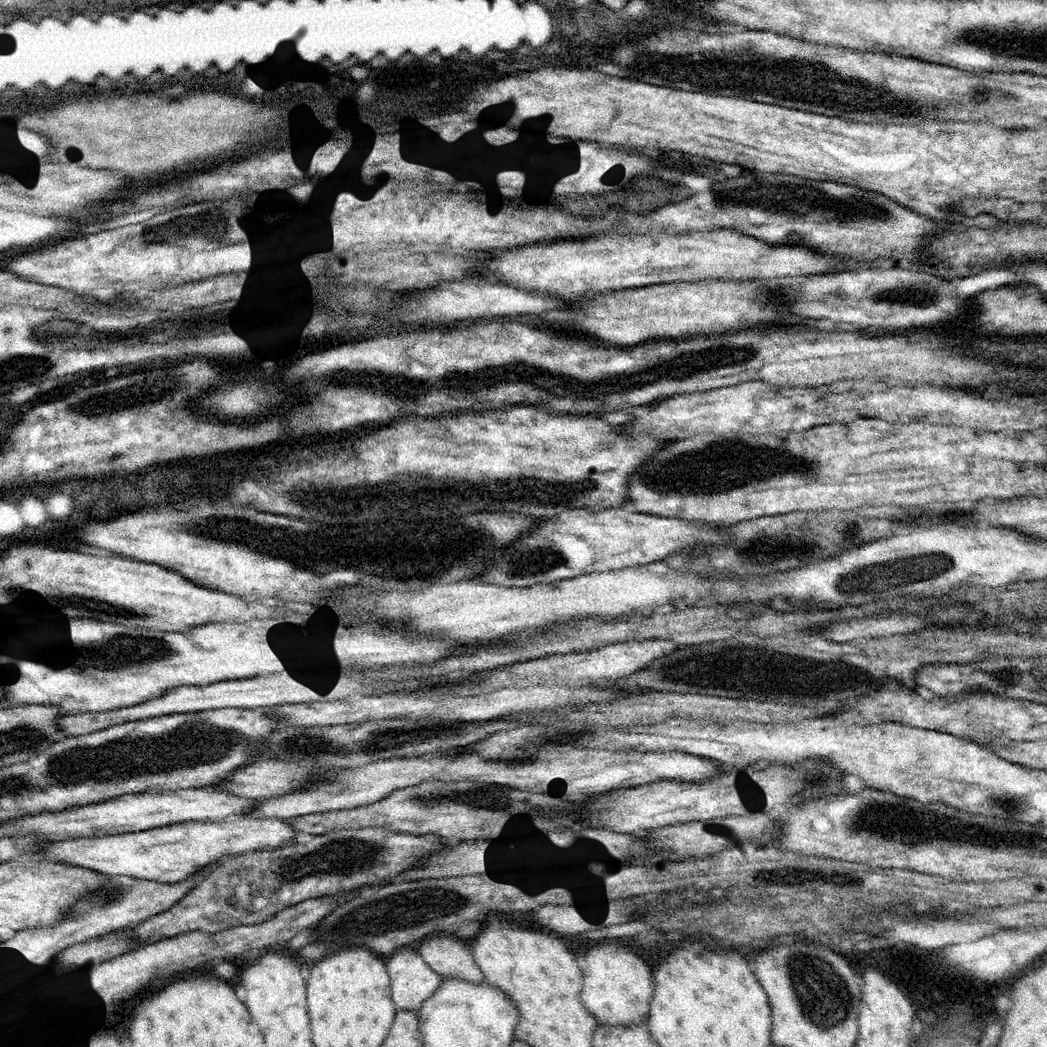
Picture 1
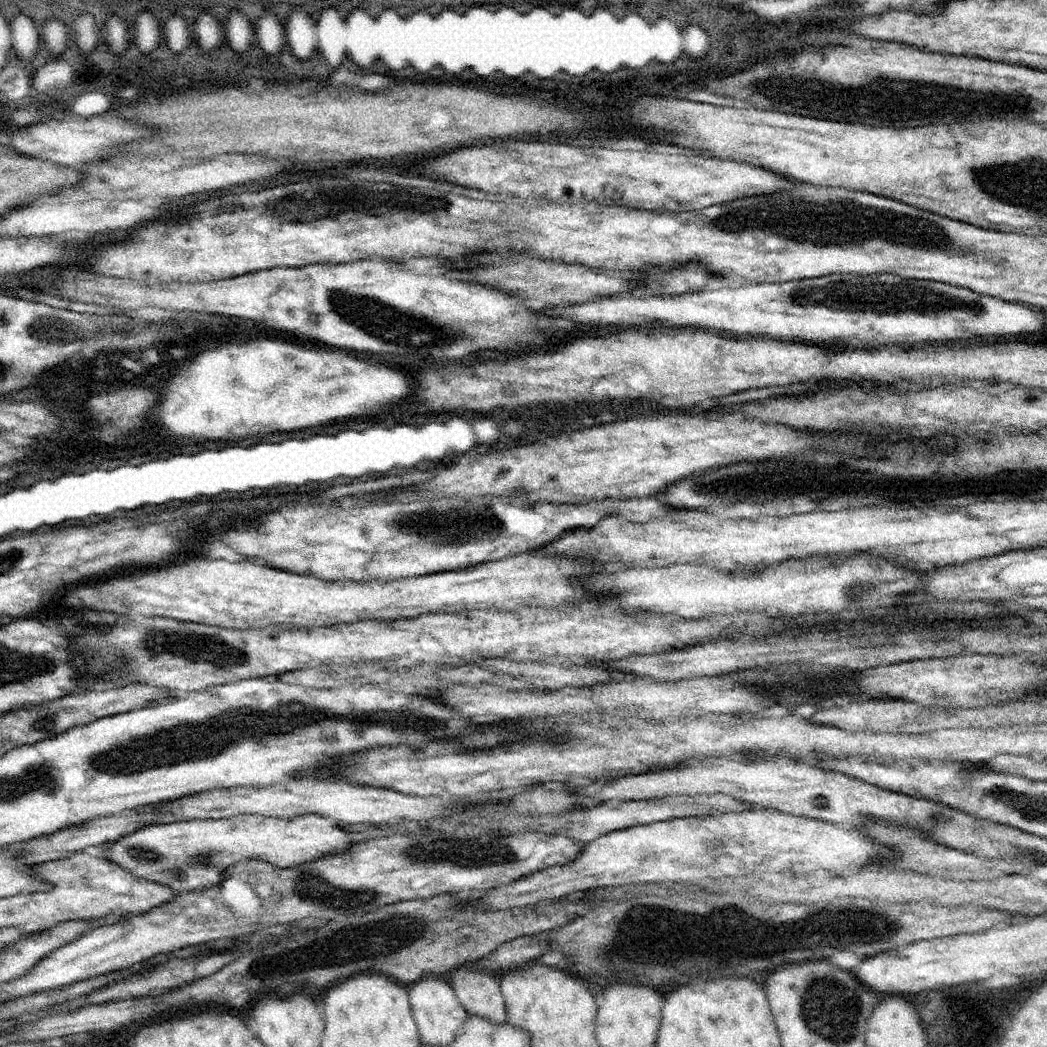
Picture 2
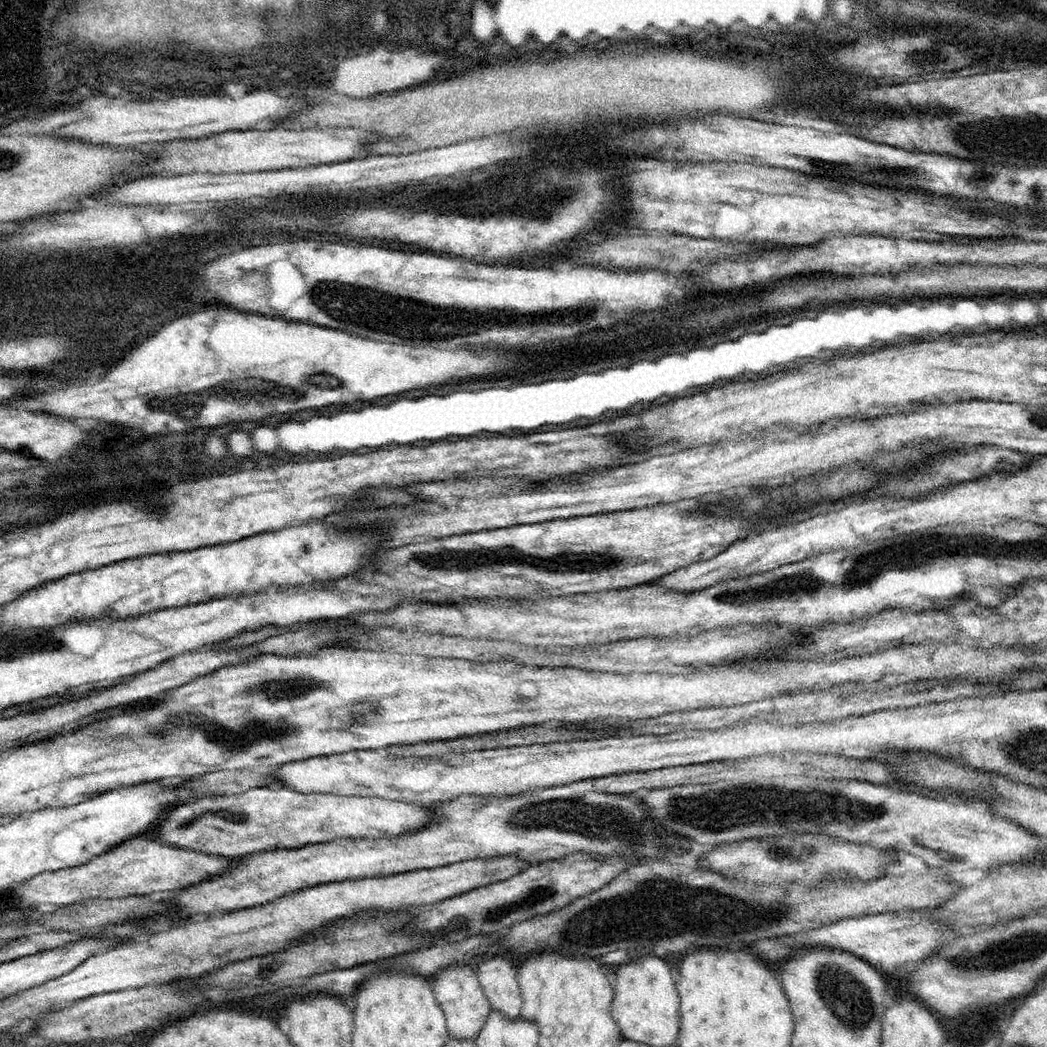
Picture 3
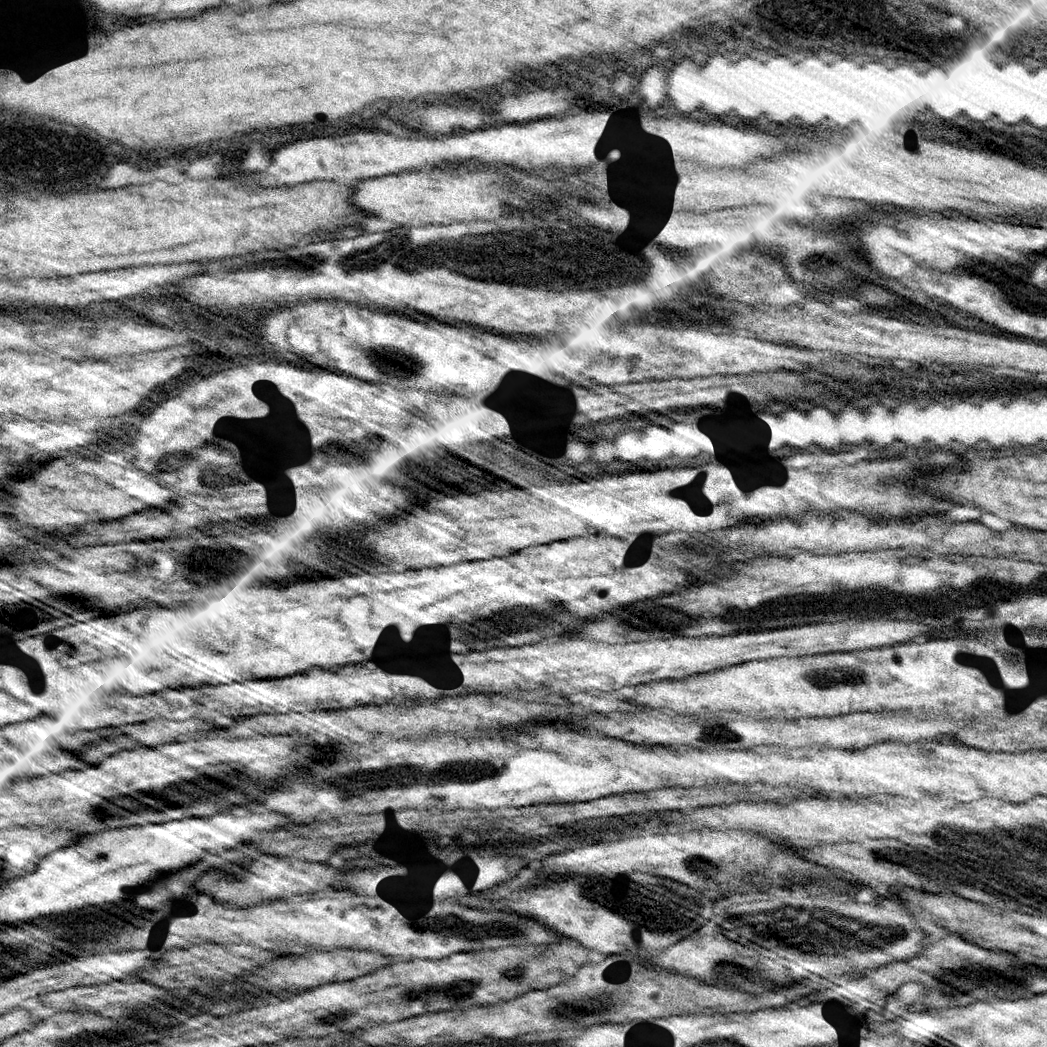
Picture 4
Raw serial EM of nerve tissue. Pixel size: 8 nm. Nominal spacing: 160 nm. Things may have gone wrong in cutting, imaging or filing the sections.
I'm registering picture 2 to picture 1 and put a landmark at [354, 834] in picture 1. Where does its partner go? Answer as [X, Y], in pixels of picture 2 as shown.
[370, 834]

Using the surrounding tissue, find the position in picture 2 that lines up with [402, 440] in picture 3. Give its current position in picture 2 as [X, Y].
[432, 458]

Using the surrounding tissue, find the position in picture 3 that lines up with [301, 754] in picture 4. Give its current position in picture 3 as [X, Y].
[282, 692]

